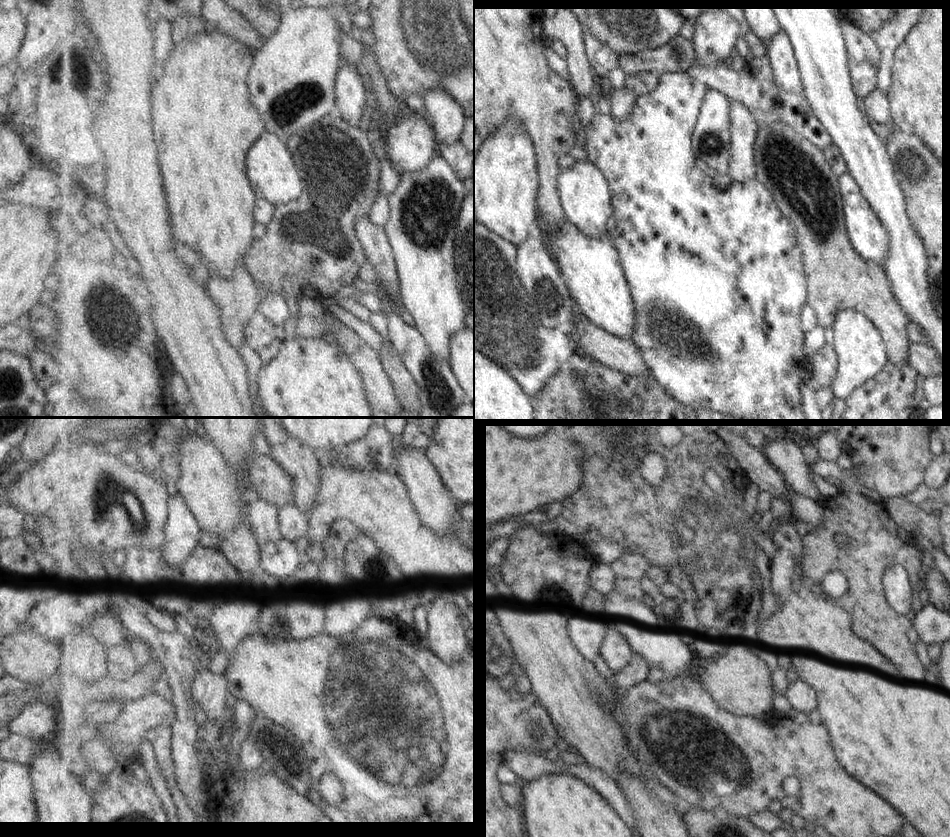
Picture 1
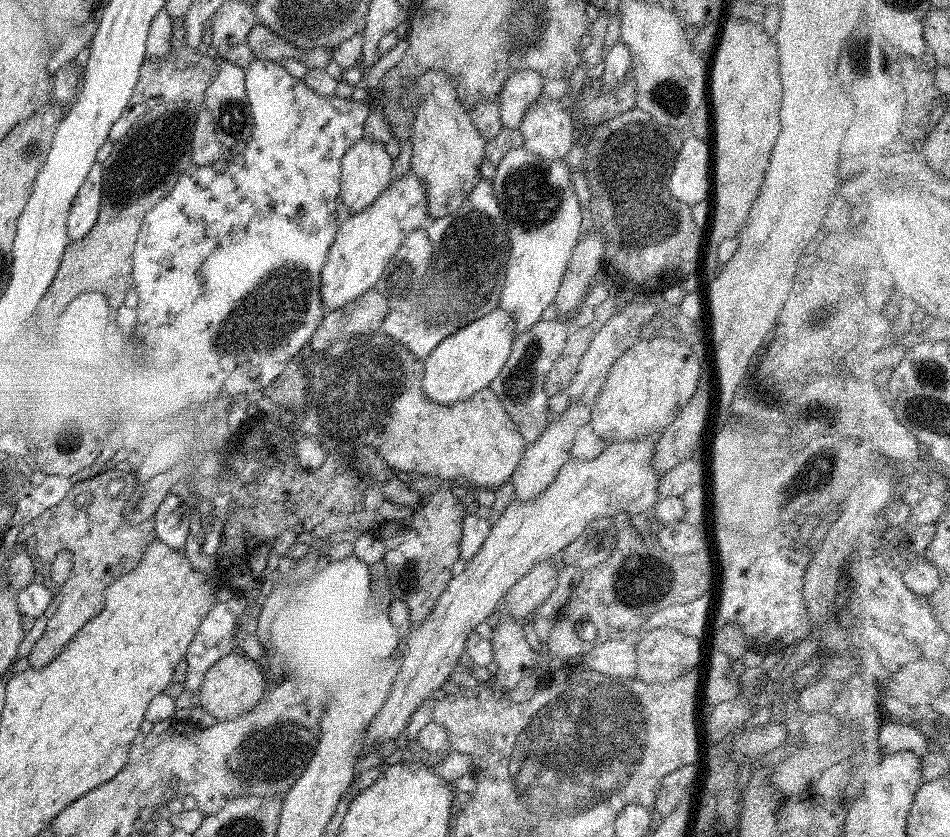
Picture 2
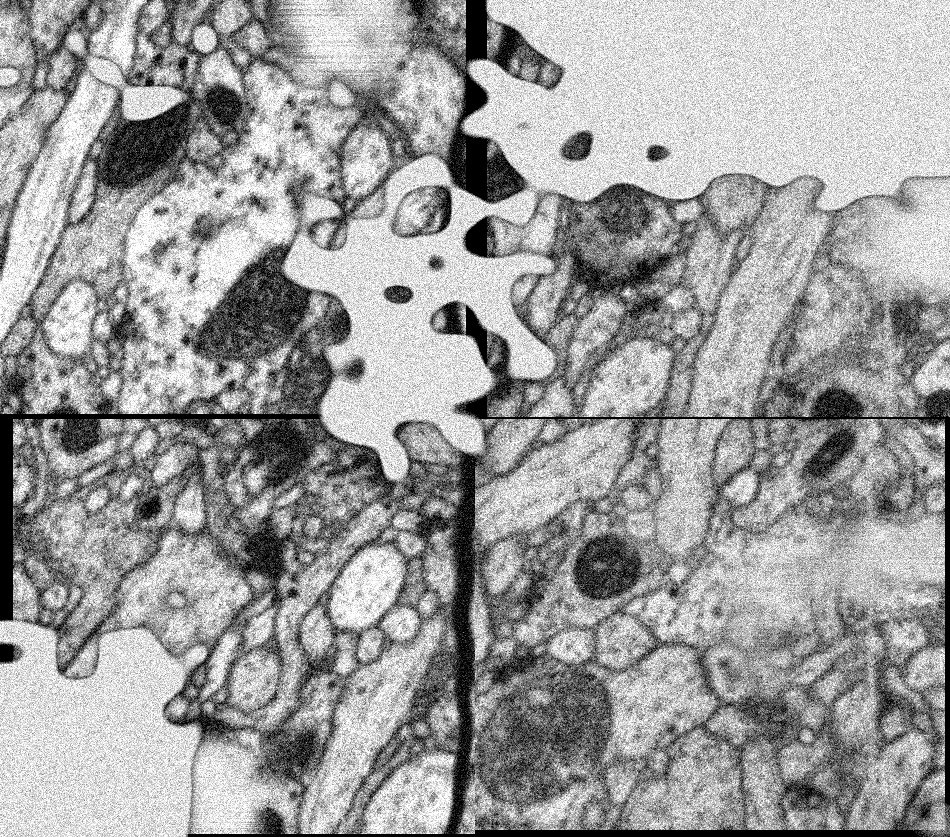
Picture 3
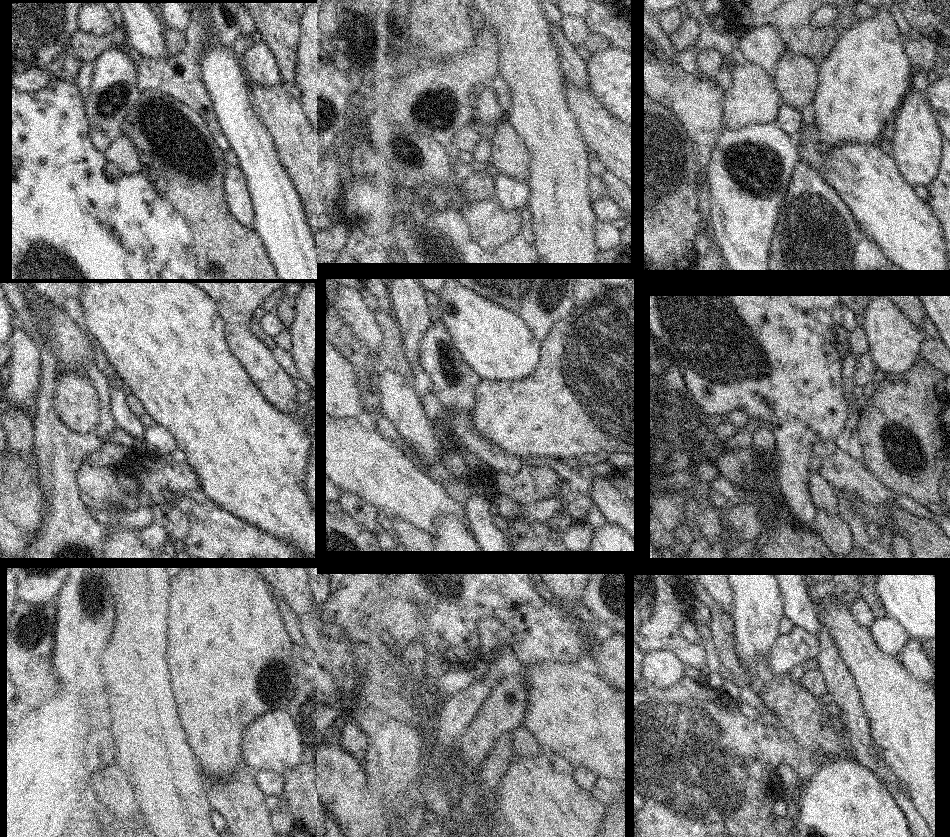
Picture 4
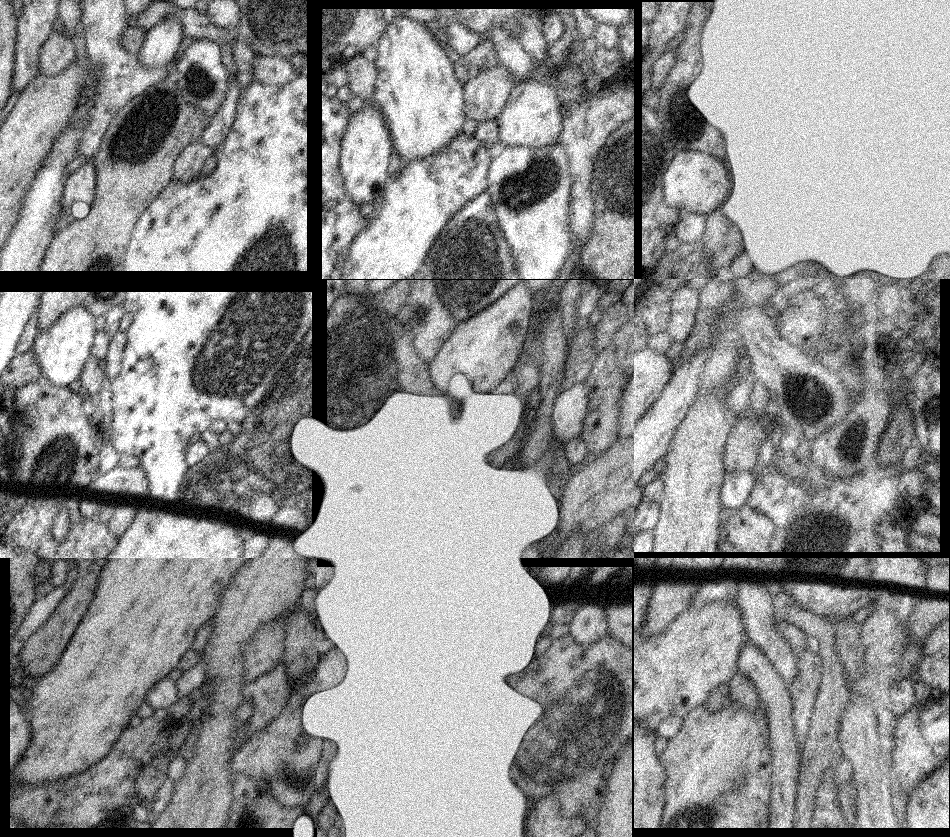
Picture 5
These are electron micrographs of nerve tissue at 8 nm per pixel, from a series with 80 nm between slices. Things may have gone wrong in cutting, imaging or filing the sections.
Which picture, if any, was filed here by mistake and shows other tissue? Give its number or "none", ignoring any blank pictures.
none

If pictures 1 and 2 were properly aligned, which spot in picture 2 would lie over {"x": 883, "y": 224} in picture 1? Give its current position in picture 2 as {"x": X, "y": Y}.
{"x": 60, "y": 210}

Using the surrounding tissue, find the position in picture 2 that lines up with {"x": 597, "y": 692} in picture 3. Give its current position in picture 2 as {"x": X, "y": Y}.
{"x": 634, "y": 701}

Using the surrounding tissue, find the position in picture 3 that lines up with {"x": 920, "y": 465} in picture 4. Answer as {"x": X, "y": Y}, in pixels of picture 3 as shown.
{"x": 62, "y": 446}

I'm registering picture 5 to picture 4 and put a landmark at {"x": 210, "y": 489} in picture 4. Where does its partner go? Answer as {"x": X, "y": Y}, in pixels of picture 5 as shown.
{"x": 114, "y": 744}

